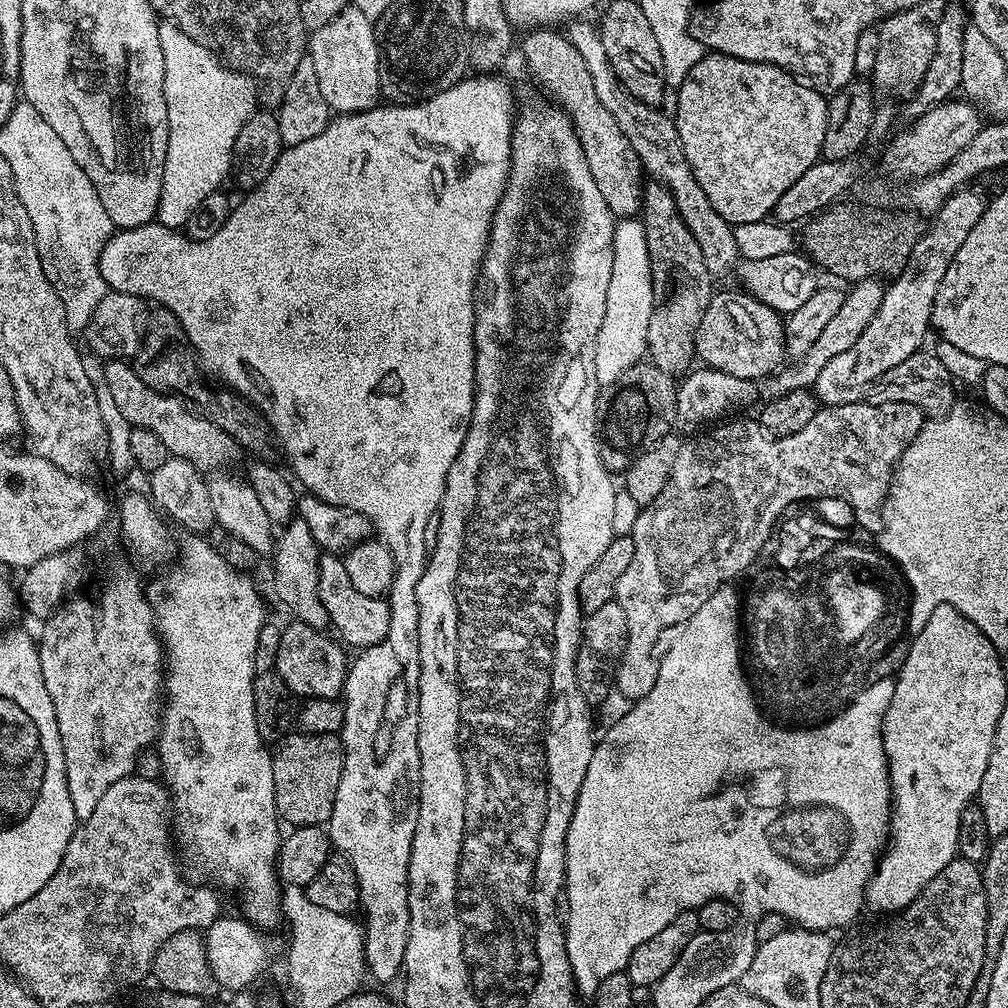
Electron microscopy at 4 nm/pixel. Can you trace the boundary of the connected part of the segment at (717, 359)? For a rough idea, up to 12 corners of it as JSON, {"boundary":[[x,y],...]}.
{"boundary":[[717,291],[696,331],[707,367],[760,382],[786,358],[785,317]]}

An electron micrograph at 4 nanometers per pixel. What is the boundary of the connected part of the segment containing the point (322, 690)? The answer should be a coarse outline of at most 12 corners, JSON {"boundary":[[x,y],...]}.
{"boundary":[[283,625],[274,670],[298,698],[337,699],[350,667],[327,631]]}

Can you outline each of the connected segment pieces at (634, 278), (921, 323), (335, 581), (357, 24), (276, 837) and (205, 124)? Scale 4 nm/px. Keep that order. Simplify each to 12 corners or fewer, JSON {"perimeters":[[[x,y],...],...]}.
{"perimeters":[[[639,219],[614,230],[594,374],[611,386],[648,356],[654,306]],[[986,196],[931,217],[858,342],[818,374],[821,405],[854,404],[925,347],[934,298]],[[339,555],[320,557],[318,598],[349,649],[380,644],[387,599],[362,594]],[[353,6],[311,33],[333,113],[381,99],[373,18]],[[200,534],[146,596],[154,751],[196,868],[281,923],[274,770],[254,722],[266,623]],[[159,27],[184,224],[229,175],[258,85]]]}

